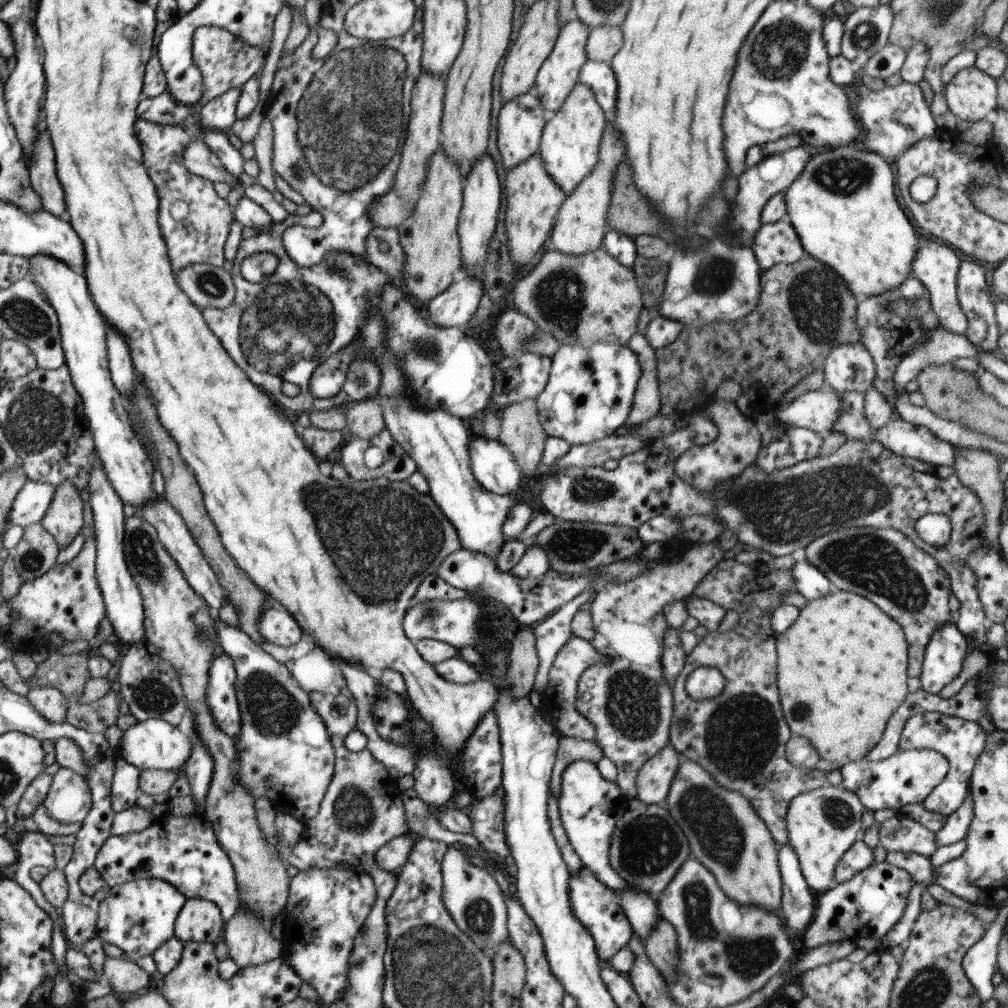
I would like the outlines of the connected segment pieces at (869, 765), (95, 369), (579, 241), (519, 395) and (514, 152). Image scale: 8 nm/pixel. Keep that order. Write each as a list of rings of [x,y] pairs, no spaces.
[[[901,750],[887,760],[869,762],[869,760],[855,760],[841,766],[841,788],[853,792],[859,802],[877,812],[891,808],[899,812],[907,804],[923,804],[923,800],[931,794],[933,788],[941,784],[945,774],[949,772],[947,760],[935,750]]]
[[[35,256],[31,260],[29,278],[33,278],[35,286],[39,286],[41,294],[47,296],[51,308],[59,316],[59,334],[63,336],[65,368],[69,370],[71,382],[79,392],[79,398],[83,400],[83,410],[87,416],[91,442],[97,452],[97,458],[101,466],[107,470],[107,476],[111,478],[115,492],[119,494],[119,498],[123,498],[123,504],[131,504],[133,508],[137,508],[139,502],[143,504],[151,500],[155,494],[151,490],[153,468],[143,452],[143,444],[139,444],[139,438],[135,436],[135,430],[129,422],[129,412],[125,408],[123,396],[119,394],[119,390],[115,390],[115,384],[111,382],[105,324],[89,298],[85,280],[83,276],[75,274],[71,266],[67,268],[63,262],[57,262],[47,256]]]
[[[605,126],[605,132],[601,136],[601,148],[599,148],[599,162],[595,164],[595,170],[591,176],[587,176],[561,204],[559,214],[553,222],[547,248],[561,252],[565,256],[585,256],[587,252],[599,250],[599,244],[603,244],[605,234],[609,232],[607,224],[607,206],[611,202],[611,184],[615,176],[615,166],[623,156],[621,142],[613,136],[611,126]]]
[[[521,352],[509,360],[501,360],[495,366],[493,402],[499,406],[519,404],[523,400],[535,400],[547,386],[551,372],[551,358]]]
[[[527,92],[515,100],[509,100],[507,104],[501,104],[499,116],[497,116],[497,150],[501,154],[501,162],[505,172],[511,168],[523,164],[525,160],[531,160],[531,156],[539,154],[539,144],[543,136],[543,128],[547,124],[547,114],[541,108],[541,102],[537,94]]]

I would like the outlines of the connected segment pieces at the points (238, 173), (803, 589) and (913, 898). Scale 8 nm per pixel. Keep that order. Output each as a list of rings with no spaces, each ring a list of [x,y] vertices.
[[[201,132],[205,144],[209,146],[209,150],[217,156],[217,160],[221,162],[221,168],[235,180],[239,182],[239,178],[243,176],[243,164],[245,160],[241,158],[241,152],[235,150],[229,144],[229,138],[221,132]]]
[[[803,558],[797,560],[797,564],[791,568],[791,574],[795,580],[795,592],[801,594],[807,602],[819,600],[821,596],[827,596],[833,590],[833,584]]]
[[[915,884],[911,888],[909,898],[907,898],[907,906],[905,906],[905,912],[903,912],[899,924],[895,924],[895,928],[891,928],[887,932],[887,936],[883,936],[883,950],[893,950],[895,946],[901,946],[901,942],[909,940],[909,932],[913,928],[913,922],[921,914],[921,892],[923,890],[927,890],[927,888],[921,884]]]

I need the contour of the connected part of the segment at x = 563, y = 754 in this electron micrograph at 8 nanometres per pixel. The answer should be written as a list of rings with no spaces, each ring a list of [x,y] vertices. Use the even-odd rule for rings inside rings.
[[[559,736],[559,748],[551,772],[551,796],[561,794],[561,774],[571,762],[585,760],[597,766],[597,762],[603,758],[603,750],[595,744],[595,740],[575,740],[575,738],[563,738]]]

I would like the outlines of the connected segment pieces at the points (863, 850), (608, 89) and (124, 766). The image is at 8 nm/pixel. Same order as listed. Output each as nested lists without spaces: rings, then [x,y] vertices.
[[[855,842],[837,862],[835,874],[833,874],[833,886],[849,882],[855,874],[867,870],[875,864],[875,856],[871,854],[871,848],[865,842]]]
[[[587,60],[581,70],[579,70],[579,84],[587,86],[593,96],[595,102],[599,104],[599,108],[603,110],[603,114],[609,118],[613,116],[613,100],[615,100],[615,78],[613,72],[609,68],[609,64],[605,62],[591,62]]]
[[[121,756],[115,762],[115,778],[113,778],[111,796],[113,796],[115,814],[137,806],[137,798],[139,798],[139,770],[135,766],[129,766],[127,762],[123,762]]]

